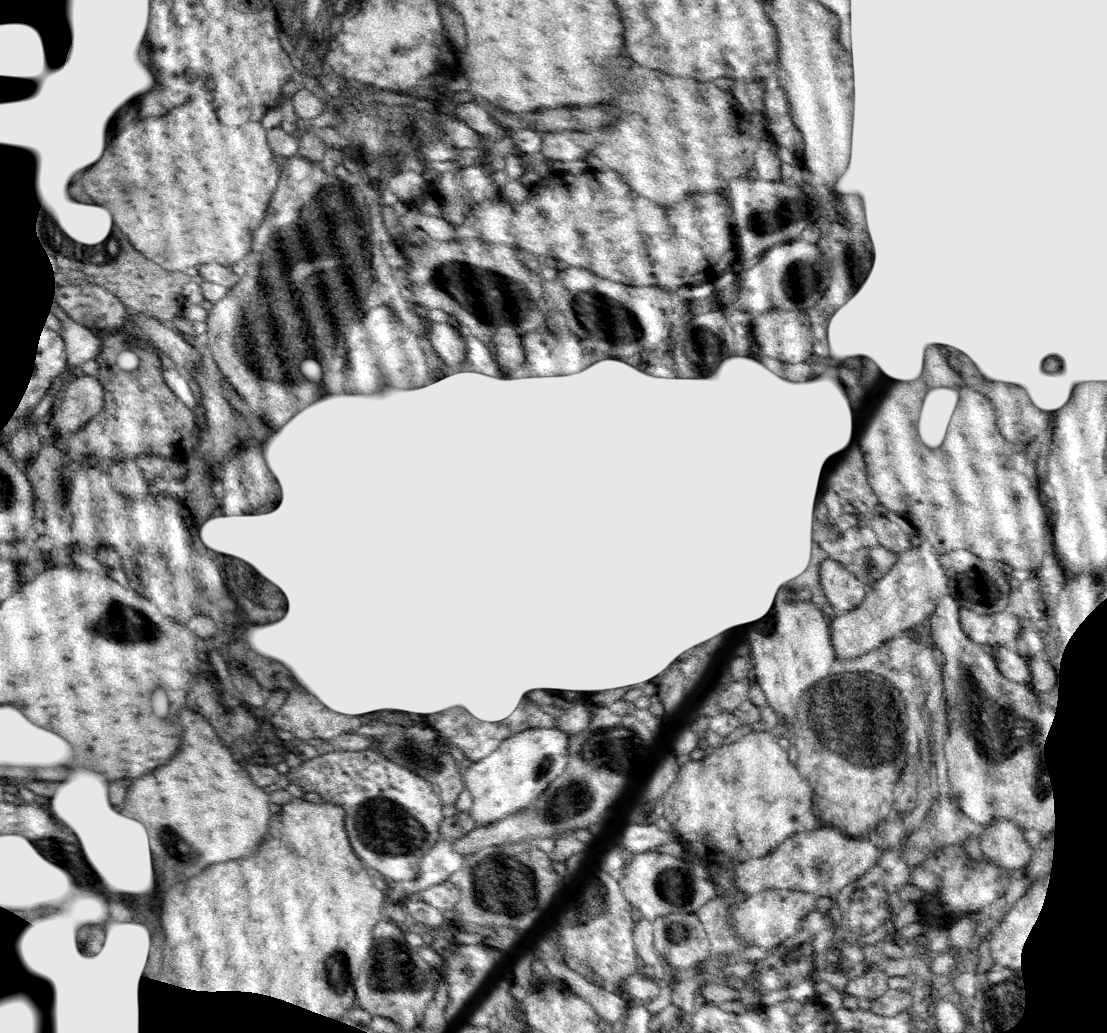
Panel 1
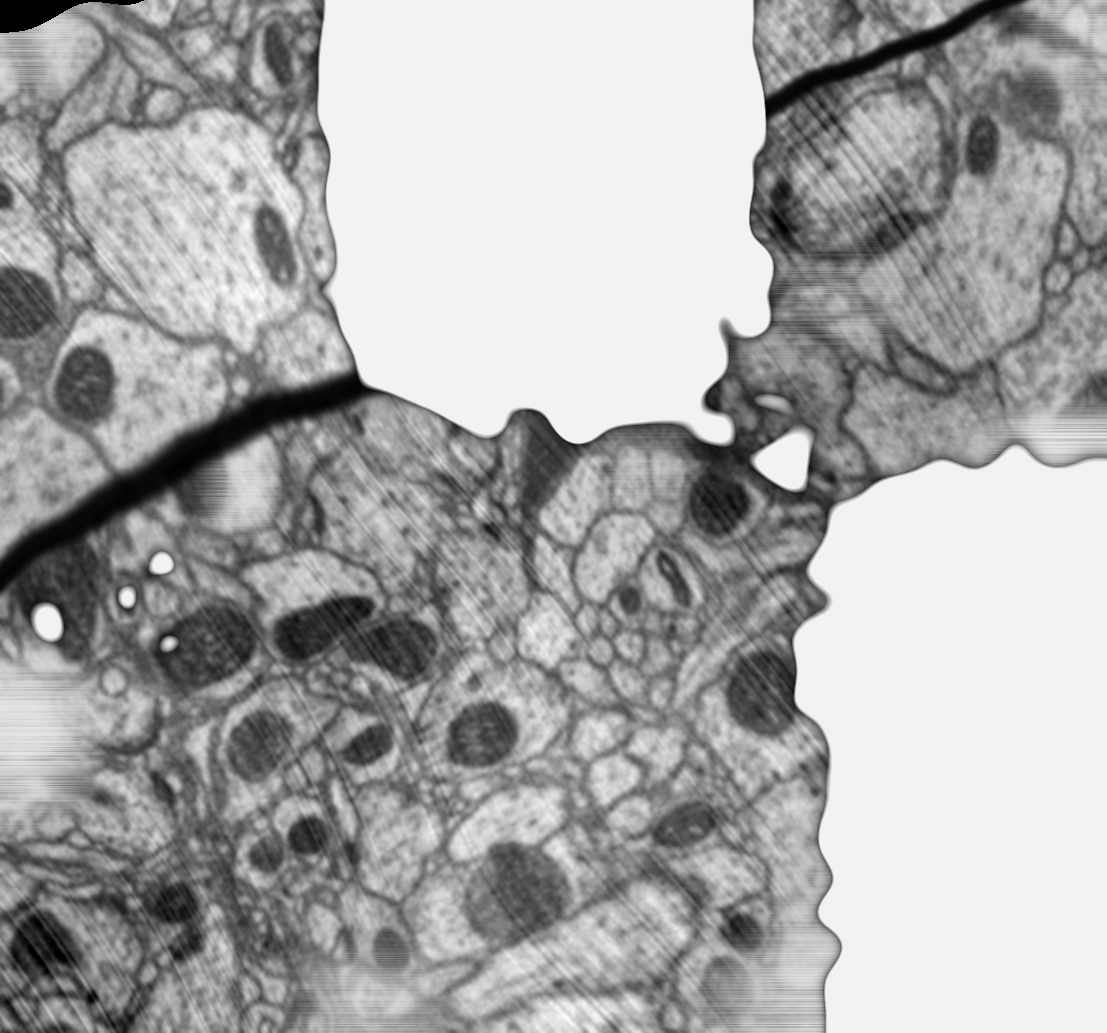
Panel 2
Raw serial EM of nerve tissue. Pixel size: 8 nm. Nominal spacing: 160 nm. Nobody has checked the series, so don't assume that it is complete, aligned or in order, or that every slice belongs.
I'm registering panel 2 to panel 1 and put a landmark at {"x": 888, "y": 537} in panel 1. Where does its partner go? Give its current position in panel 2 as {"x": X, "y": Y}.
{"x": 720, "y": 820}

